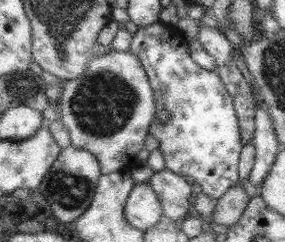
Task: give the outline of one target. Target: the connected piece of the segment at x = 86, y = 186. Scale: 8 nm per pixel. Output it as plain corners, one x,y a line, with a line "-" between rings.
65,147
43,177
38,189
43,189
41,195
49,201
53,215
63,223
71,223
91,206
101,174
101,164
95,155
84,149

